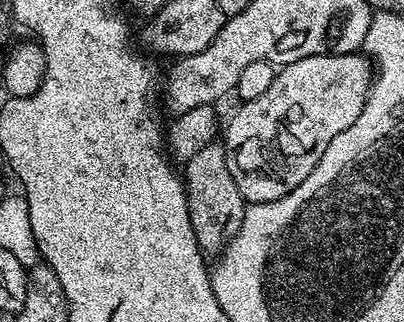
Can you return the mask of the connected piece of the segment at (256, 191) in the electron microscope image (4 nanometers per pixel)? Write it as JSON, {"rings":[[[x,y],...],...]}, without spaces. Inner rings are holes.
{"rings":[[[360,51],[349,53],[334,52],[330,55],[301,58],[285,67],[277,68],[277,77],[270,88],[259,98],[251,98],[236,106],[237,113],[223,128],[223,147],[229,155],[229,169],[249,204],[262,204],[283,198],[315,170],[323,150],[331,146],[331,138],[336,138],[363,114],[365,99],[375,79],[375,68],[368,55]]]}

